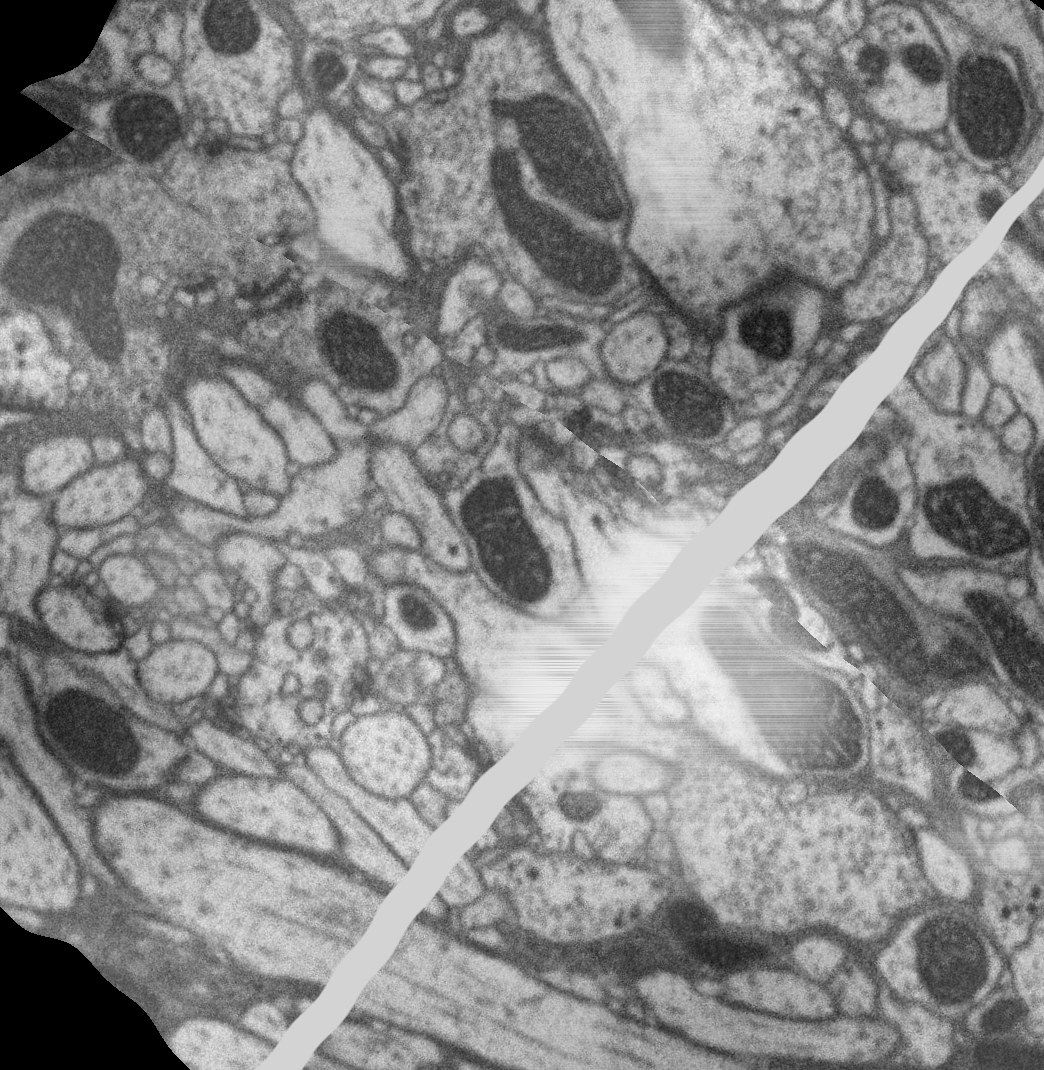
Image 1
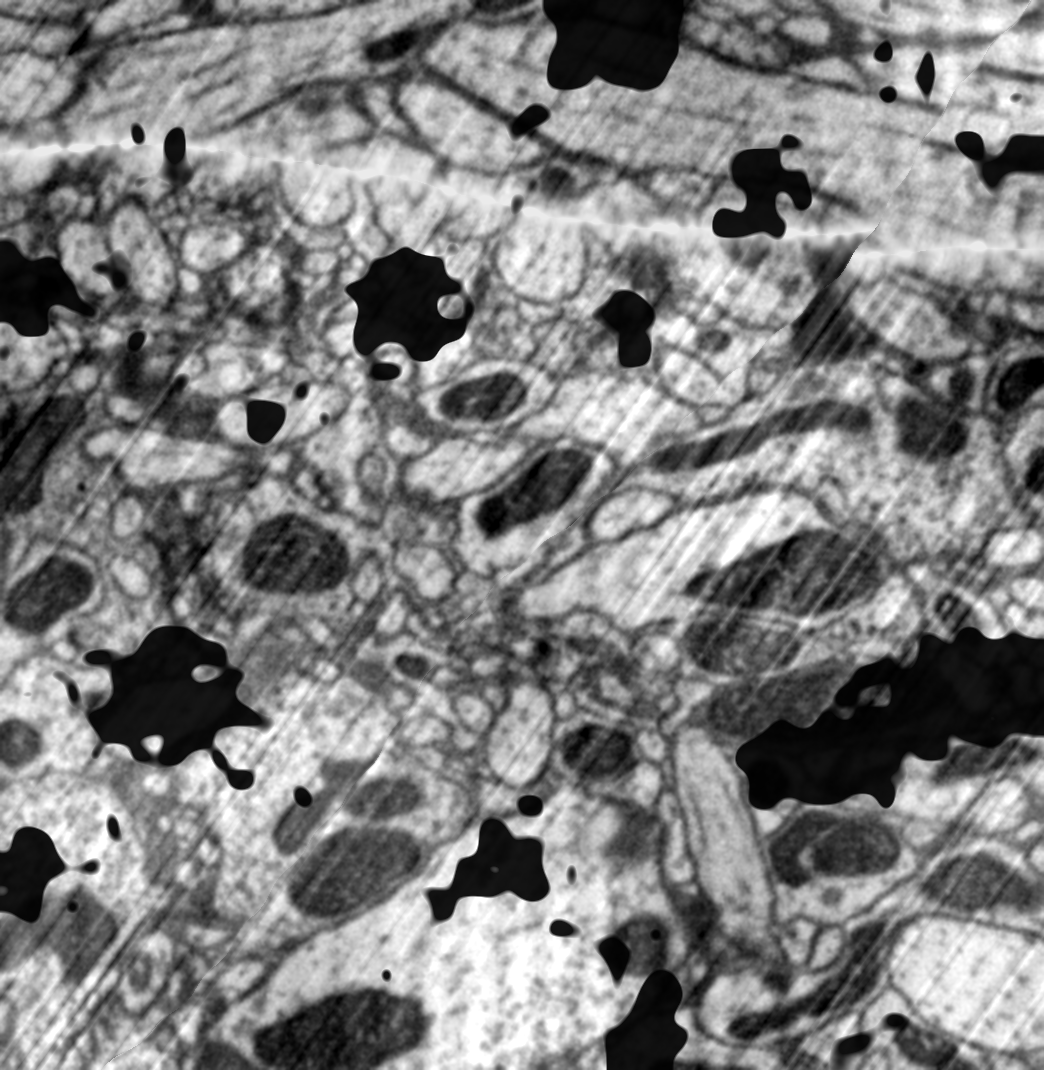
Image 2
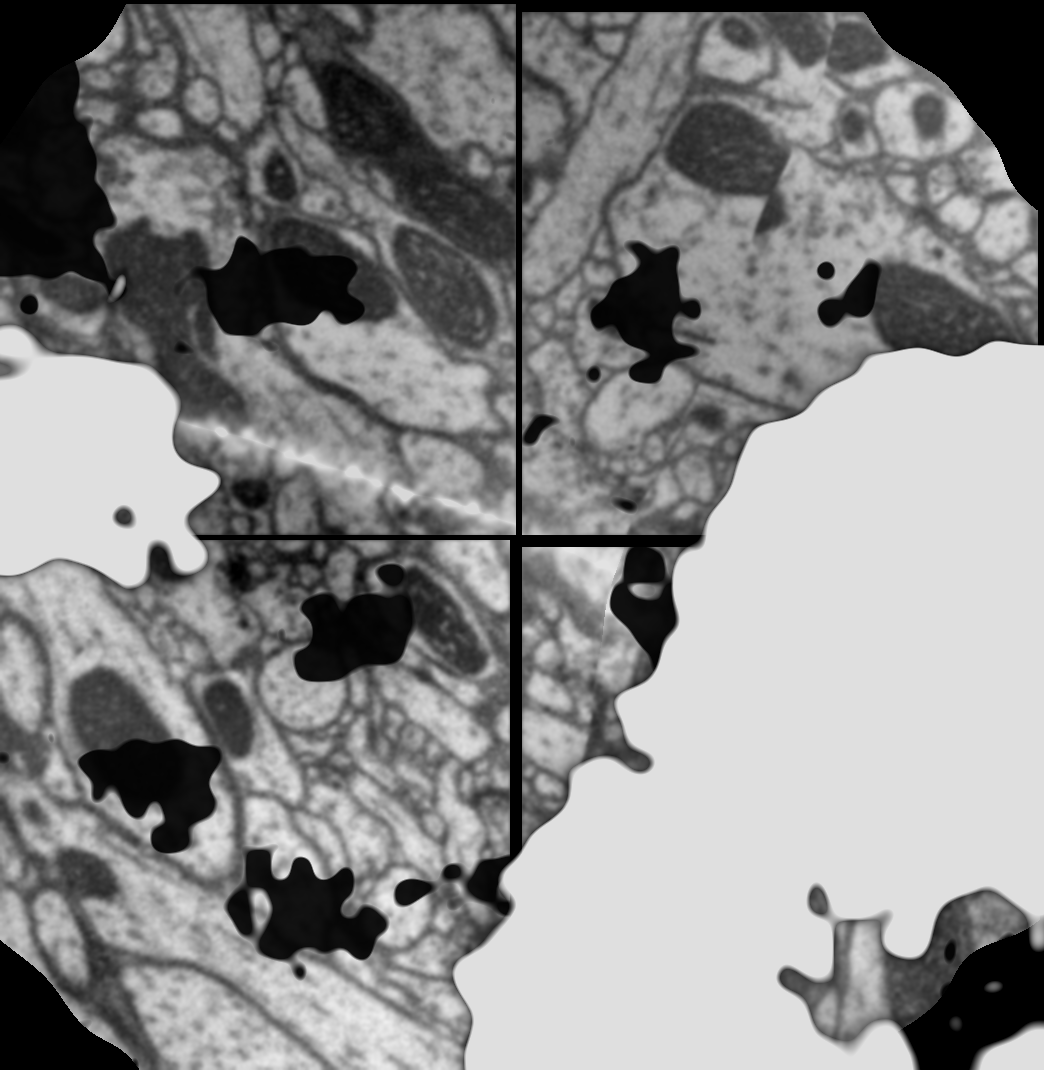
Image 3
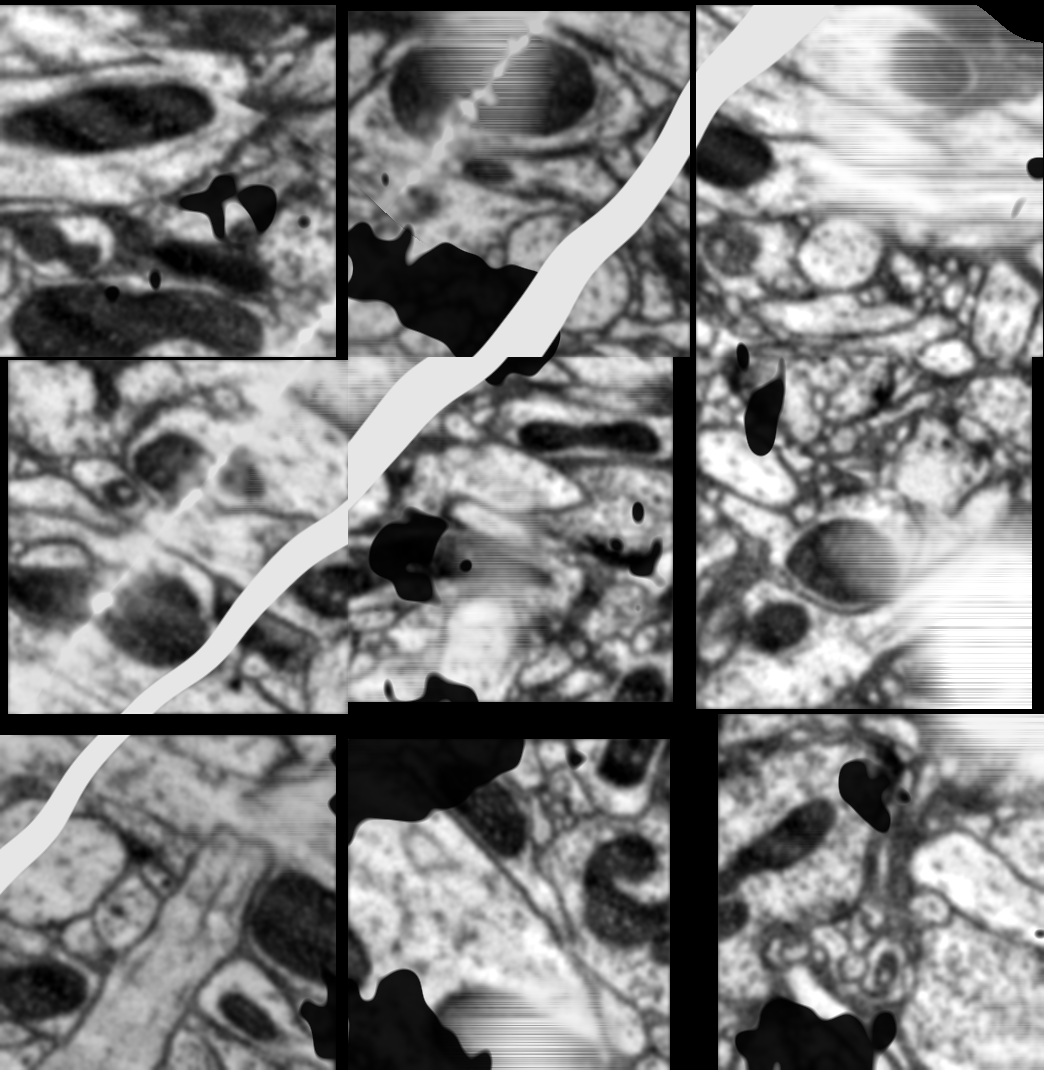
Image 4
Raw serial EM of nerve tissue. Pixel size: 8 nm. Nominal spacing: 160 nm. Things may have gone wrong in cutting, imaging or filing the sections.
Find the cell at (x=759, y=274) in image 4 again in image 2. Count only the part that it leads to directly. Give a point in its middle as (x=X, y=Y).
(x=414, y=229)

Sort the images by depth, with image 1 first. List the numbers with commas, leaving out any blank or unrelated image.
1, 2, 3, 4

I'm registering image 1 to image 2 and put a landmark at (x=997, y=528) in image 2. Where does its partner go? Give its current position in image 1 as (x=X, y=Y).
(x=939, y=885)

